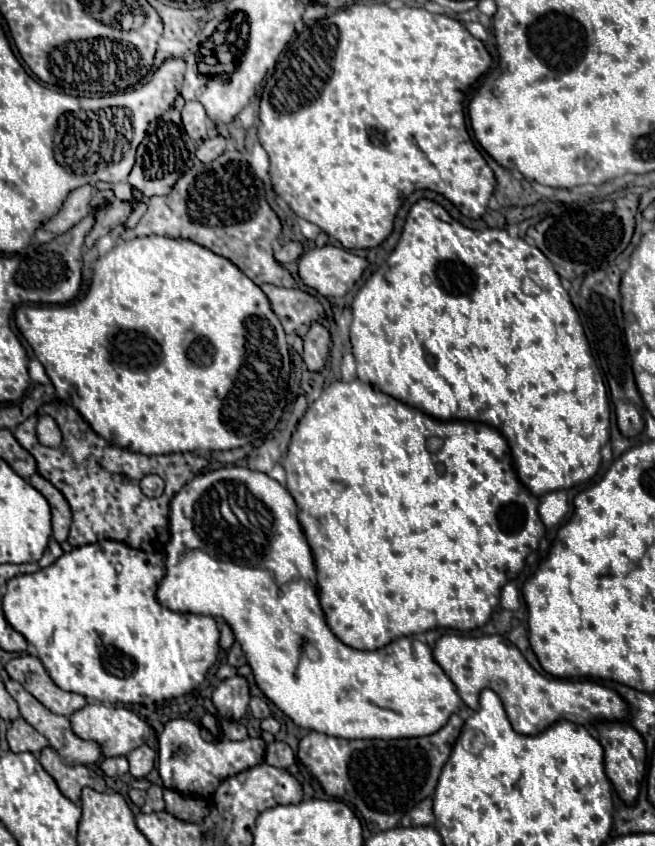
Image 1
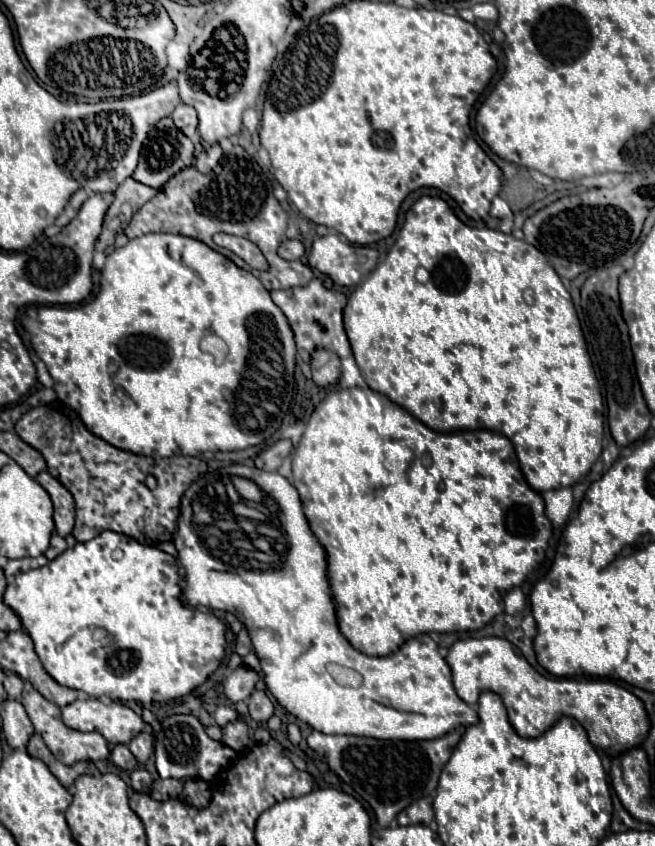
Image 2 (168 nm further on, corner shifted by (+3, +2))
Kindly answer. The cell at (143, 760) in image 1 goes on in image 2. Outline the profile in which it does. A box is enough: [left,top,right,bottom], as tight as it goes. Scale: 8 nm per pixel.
[129,732,153,764]

